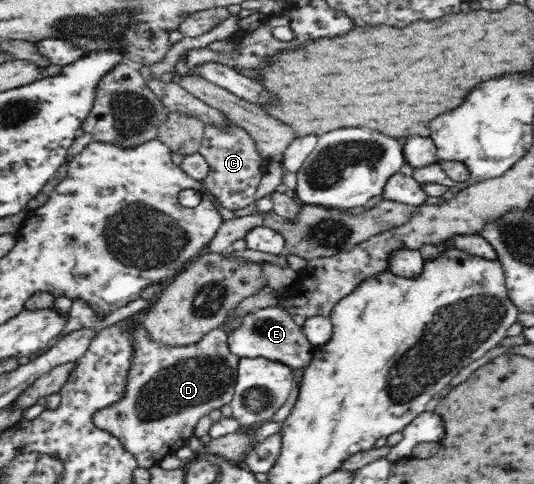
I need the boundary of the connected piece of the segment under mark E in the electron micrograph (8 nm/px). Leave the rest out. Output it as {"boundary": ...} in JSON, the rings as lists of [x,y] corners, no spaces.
{"boundary":[[[269,306],[247,313],[241,319],[241,322],[227,333],[226,343],[228,351],[239,358],[266,358],[283,363],[291,368],[308,366],[315,347],[306,339],[302,328],[292,320],[292,316],[286,308],[280,306]]]}

